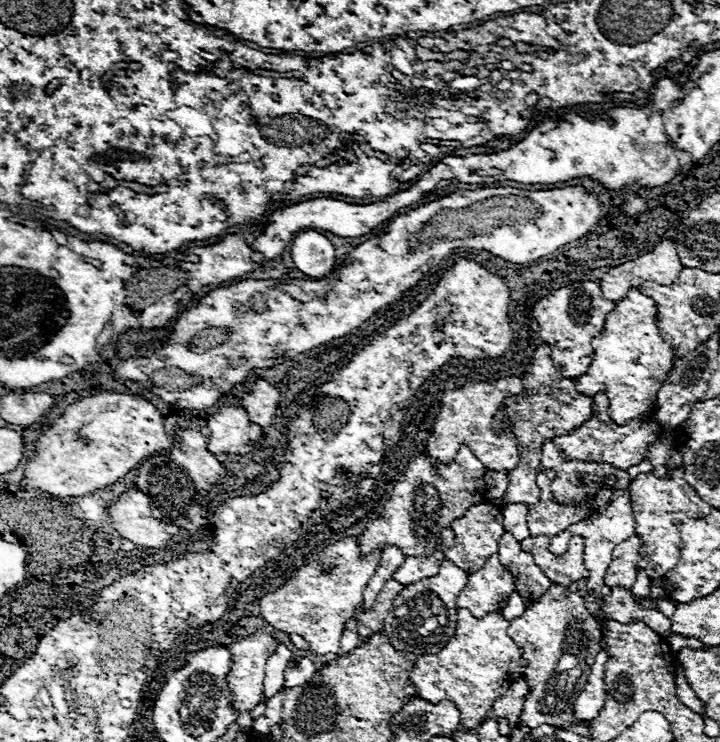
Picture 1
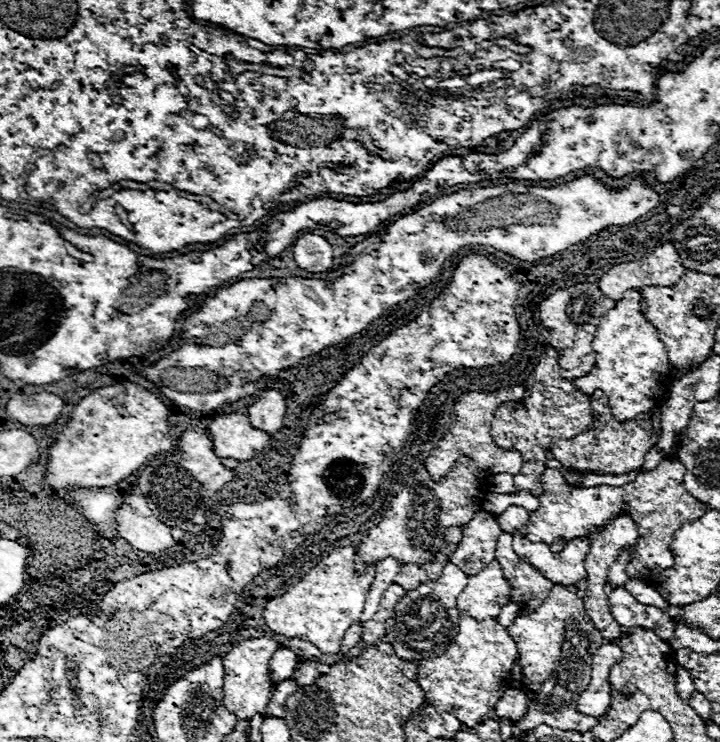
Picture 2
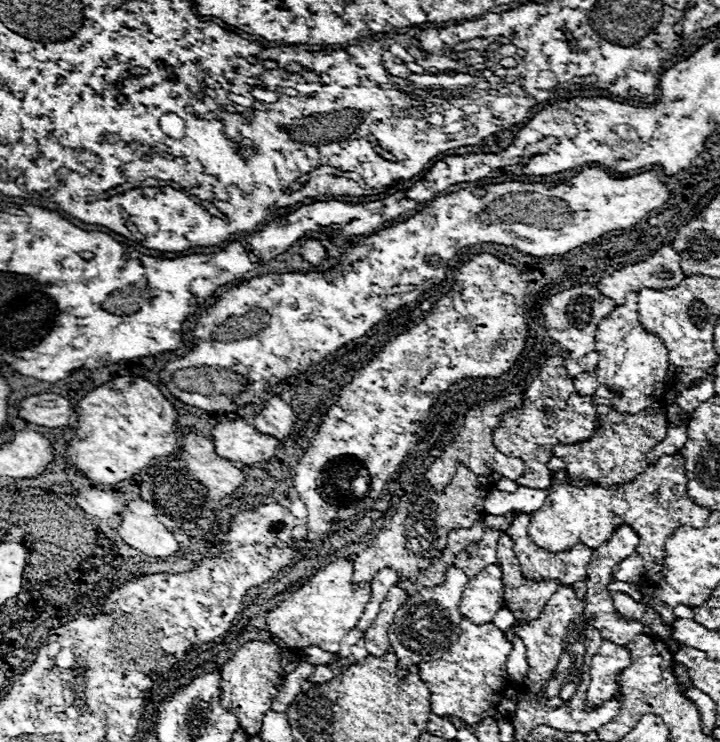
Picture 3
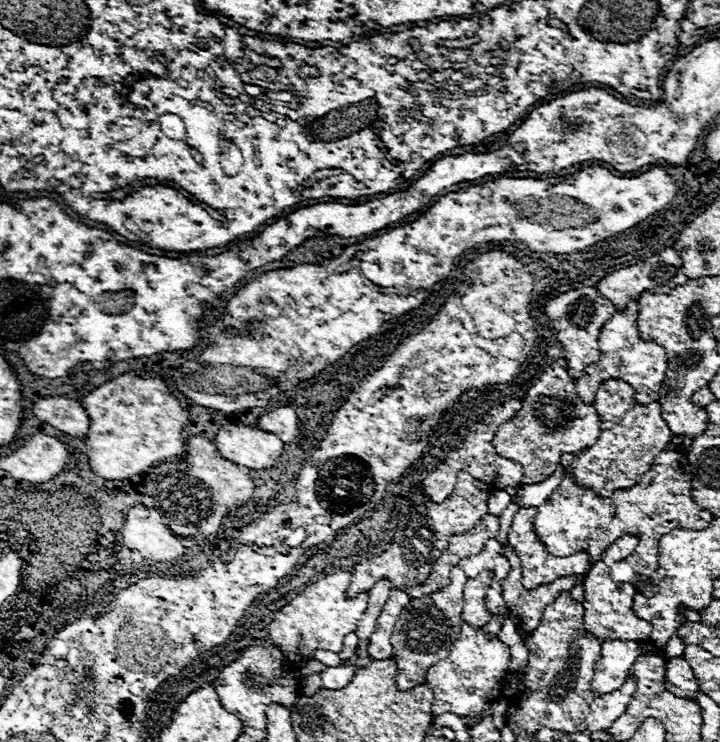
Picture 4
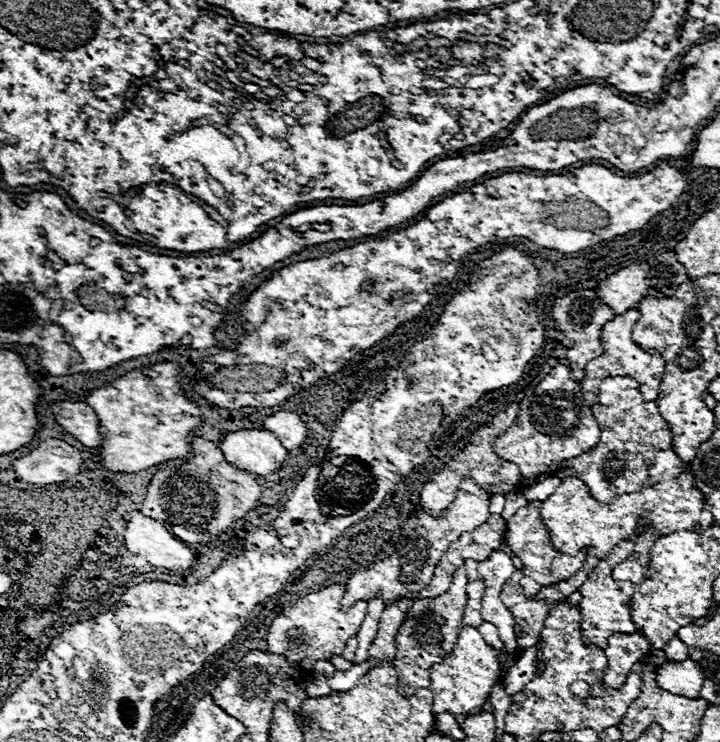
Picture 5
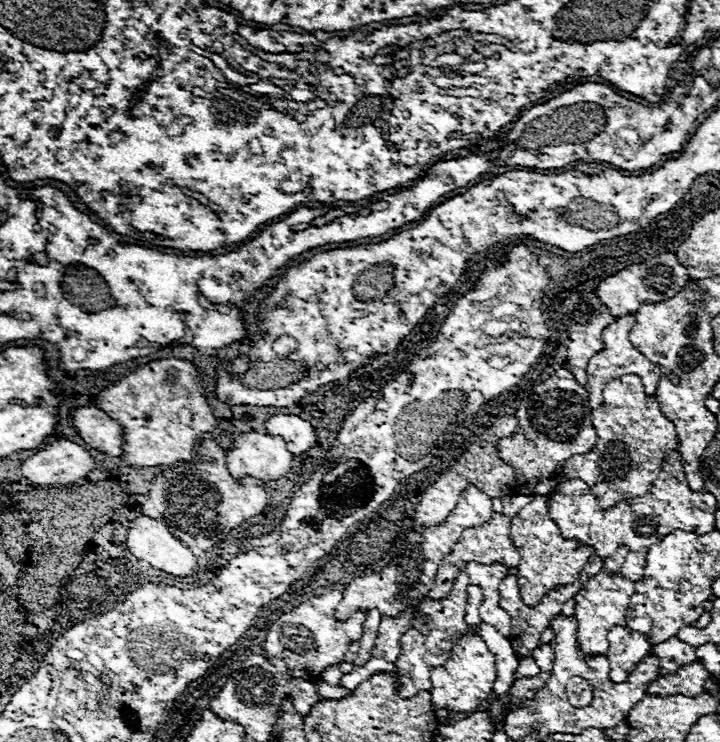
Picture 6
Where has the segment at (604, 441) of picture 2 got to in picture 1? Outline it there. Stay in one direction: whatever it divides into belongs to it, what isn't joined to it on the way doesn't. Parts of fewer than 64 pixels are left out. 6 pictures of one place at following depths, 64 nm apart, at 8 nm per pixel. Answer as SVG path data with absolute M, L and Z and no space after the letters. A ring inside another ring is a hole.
M600 392L594 396L594 412L592 418L588 422L584 422L584 426L580 426L578 430L572 430L560 438L554 438L552 442L556 446L560 446L560 450L566 454L566 458L570 460L588 460L588 462L608 462L614 468L620 470L628 470L630 466L636 466L644 460L646 456L646 448L648 444L652 444L660 432L658 422L654 420L654 412L648 414L640 414L640 418L634 418L630 424L626 426L618 426L616 422L612 422L612 418L608 416L608 398Z

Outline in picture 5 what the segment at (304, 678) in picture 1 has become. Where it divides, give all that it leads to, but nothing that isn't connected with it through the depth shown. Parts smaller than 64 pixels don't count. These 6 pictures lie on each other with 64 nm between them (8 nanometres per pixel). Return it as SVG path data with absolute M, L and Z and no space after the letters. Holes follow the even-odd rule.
M370 658L370 662L354 664L354 666L352 666L352 668L348 668L348 670L336 670L330 678L326 678L326 682L328 682L328 686L330 686L332 690L336 690L336 692L350 690L350 688L360 680L360 676L364 676L364 674L366 674L366 670L370 670L370 668L372 668L372 666L376 666L376 664L382 664L382 662L378 662L378 660L372 660L372 658Z

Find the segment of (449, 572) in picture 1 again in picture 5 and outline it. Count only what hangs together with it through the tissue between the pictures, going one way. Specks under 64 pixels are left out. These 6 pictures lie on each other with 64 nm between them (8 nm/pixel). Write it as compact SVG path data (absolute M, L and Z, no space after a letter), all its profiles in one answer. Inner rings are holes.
M460 566L452 576L452 586L444 594L412 602L406 620L400 624L400 630L396 634L396 658L392 662L398 670L398 690L402 696L414 694L418 688L428 688L430 668L448 658L448 654L452 652L464 626L462 614L466 608L466 584L466 572L464 566Z

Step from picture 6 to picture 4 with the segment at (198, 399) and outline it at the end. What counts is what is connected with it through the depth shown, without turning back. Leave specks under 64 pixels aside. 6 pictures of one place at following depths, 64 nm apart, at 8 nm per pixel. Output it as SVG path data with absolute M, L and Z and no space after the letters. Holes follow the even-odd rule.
M126 372L92 390L82 400L82 406L90 416L88 436L84 440L88 466L104 480L124 480L146 472L146 468L164 458L184 454L182 428L188 412L158 376L142 378L136 372Z

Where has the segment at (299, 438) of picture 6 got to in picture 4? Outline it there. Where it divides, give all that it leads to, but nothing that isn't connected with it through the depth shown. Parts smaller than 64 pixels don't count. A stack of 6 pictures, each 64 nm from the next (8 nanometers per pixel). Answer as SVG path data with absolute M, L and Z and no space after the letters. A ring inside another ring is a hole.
M276 406L258 418L258 428L276 434L284 444L290 444L298 436L298 416L290 406Z

